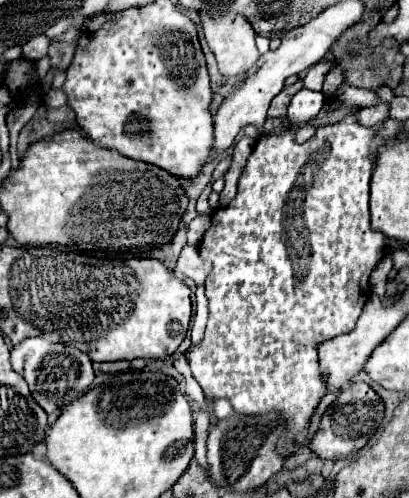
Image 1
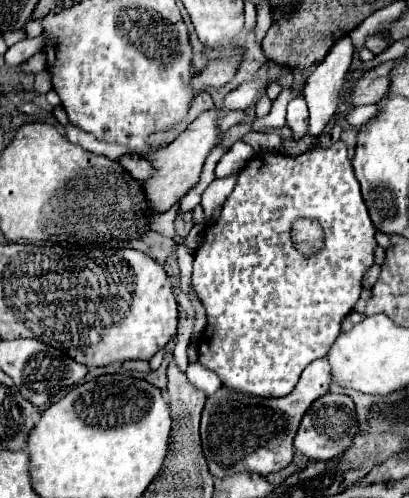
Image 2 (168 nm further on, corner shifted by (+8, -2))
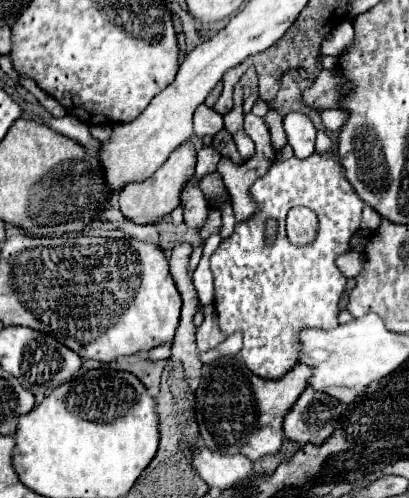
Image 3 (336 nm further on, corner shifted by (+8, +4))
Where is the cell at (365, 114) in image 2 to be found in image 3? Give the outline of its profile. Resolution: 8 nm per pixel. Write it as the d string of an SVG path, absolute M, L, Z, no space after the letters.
M334 108L334 110L324 110L324 112L320 114L324 128L330 130L330 132L338 132L338 130L342 128L342 124L346 122L346 116L348 116L348 114L346 114L344 110L338 110L338 108Z

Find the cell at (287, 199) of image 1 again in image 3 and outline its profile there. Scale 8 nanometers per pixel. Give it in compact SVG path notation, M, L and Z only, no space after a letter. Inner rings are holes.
M314 152L306 160L290 158L284 162L274 162L268 174L256 180L250 188L250 196L260 206L260 212L250 220L236 224L234 234L228 240L222 240L218 250L210 258L210 268L214 274L214 306L218 314L220 330L230 336L236 330L244 334L244 346L238 358L262 378L280 378L298 362L298 332L302 328L336 328L338 326L338 302L346 288L346 276L336 268L336 256L344 254L350 248L350 238L360 228L360 216L364 202L358 198L350 182L344 178L342 166L338 164L336 154L322 156ZM306 206L312 208L318 216L316 240L308 246L294 246L284 228L284 220L290 208ZM274 218L278 222L274 242L266 242L266 220Z

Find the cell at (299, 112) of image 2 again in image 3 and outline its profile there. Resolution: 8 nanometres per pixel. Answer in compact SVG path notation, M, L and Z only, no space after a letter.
M290 112L284 120L284 130L288 134L288 144L294 148L294 156L304 160L314 154L314 144L316 144L316 130L304 114Z

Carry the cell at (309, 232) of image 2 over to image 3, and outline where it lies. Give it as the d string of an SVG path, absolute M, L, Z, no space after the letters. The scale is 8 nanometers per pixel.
M300 206L290 210L290 220L286 220L286 230L288 230L288 238L294 244L304 246L312 242L316 236L316 228L318 228L318 218L310 208Z

